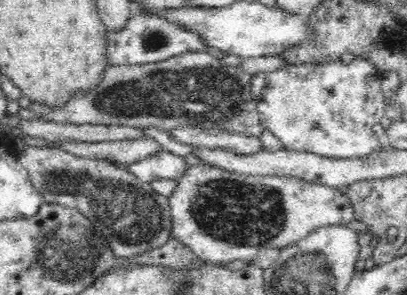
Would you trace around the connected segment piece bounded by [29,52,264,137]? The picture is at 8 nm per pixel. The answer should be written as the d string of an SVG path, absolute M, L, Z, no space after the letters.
M188 52L158 63L112 65L103 75L103 84L96 91L72 98L64 109L46 109L34 102L29 109L46 121L64 124L128 126L140 130L154 127L164 131L178 126L192 126L206 131L215 129L259 137L264 128L261 126L261 113L253 96L255 76L256 74L247 72L242 64L226 66L218 57L214 58L208 52Z

